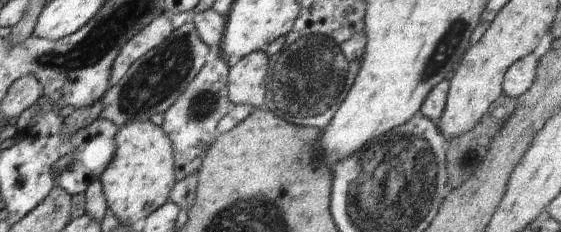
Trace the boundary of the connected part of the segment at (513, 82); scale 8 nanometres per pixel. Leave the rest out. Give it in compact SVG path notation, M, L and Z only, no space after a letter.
M532 52L530 55L513 63L504 74L503 93L513 98L524 95L534 83L538 59Z

